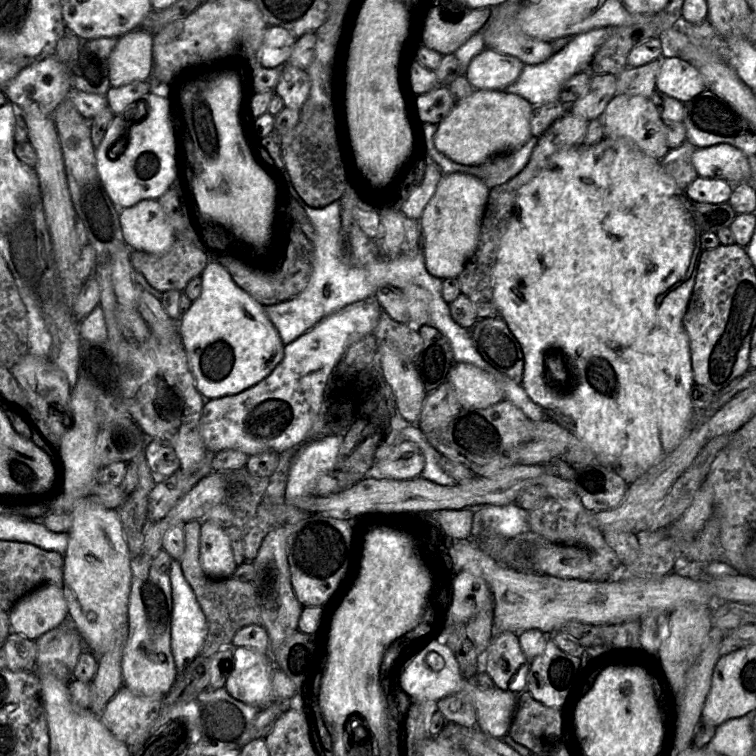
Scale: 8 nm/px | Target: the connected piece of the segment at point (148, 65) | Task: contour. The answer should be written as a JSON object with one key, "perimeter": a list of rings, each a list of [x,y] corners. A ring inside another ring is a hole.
{"perimeter":[[[141,29],[118,38],[108,58],[112,87],[148,80],[152,74],[153,36]]]}

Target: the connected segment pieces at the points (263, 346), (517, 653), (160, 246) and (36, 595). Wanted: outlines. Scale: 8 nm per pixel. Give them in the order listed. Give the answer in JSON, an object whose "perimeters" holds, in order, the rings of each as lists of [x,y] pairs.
{"perimeters":[[[[210,258],[201,274],[200,297],[178,321],[196,388],[206,400],[238,394],[262,381],[282,361],[285,347],[264,306],[237,286],[217,260]]],[[[514,632],[496,634],[483,655],[483,670],[492,678],[495,687],[520,694],[527,688],[529,660],[526,658],[519,635]]],[[[155,199],[120,210],[119,219],[124,241],[132,251],[163,255],[175,242],[172,226]]],[[[43,585],[21,598],[10,610],[11,632],[36,640],[67,621],[68,606],[62,587]]]]}

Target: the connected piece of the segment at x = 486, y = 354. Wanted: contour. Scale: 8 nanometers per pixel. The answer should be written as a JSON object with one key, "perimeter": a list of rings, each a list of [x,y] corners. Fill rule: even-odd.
{"perimeter":[[[500,316],[477,319],[469,330],[473,344],[481,357],[497,371],[521,384],[524,355],[506,322]]]}

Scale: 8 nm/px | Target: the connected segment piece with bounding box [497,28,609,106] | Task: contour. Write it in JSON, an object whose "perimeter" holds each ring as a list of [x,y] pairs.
{"perimeter":[[[595,28],[574,36],[560,52],[554,53],[545,62],[525,65],[515,82],[504,90],[497,91],[517,94],[529,101],[533,106],[559,100],[561,87],[568,79],[580,72],[590,72],[592,59],[600,45],[608,37],[608,33],[609,29],[607,28]]]}

